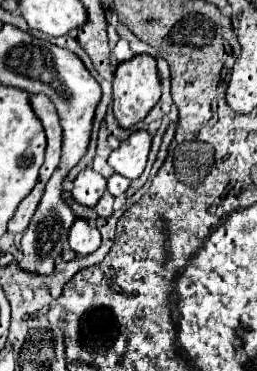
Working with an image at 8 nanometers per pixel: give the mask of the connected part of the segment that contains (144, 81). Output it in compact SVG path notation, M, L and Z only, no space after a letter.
M140 54L118 64L112 86L114 86L114 116L122 128L132 128L140 120L144 120L146 114L160 100L160 78L156 72L156 60L150 54Z

